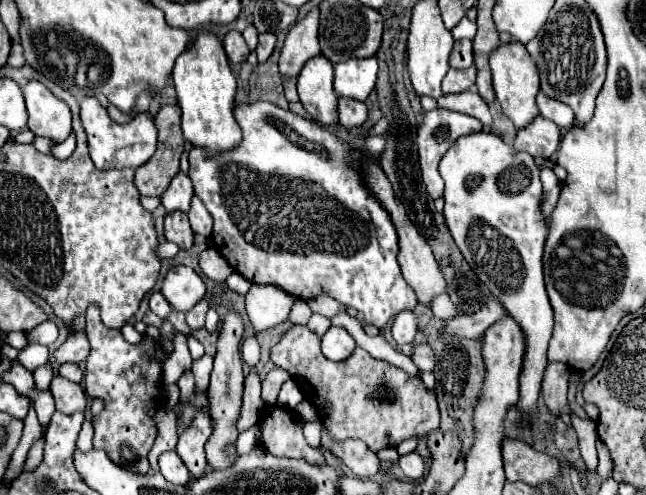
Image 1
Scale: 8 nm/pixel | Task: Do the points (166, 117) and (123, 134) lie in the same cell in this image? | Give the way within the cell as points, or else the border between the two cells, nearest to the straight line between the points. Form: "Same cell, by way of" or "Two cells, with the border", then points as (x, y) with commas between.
Two cells, with the border (135, 170), (138, 167), (144, 165), (144, 163), (147, 163), (152, 158), (152, 155), (154, 155), (154, 153), (156, 152), (158, 134), (153, 120)

